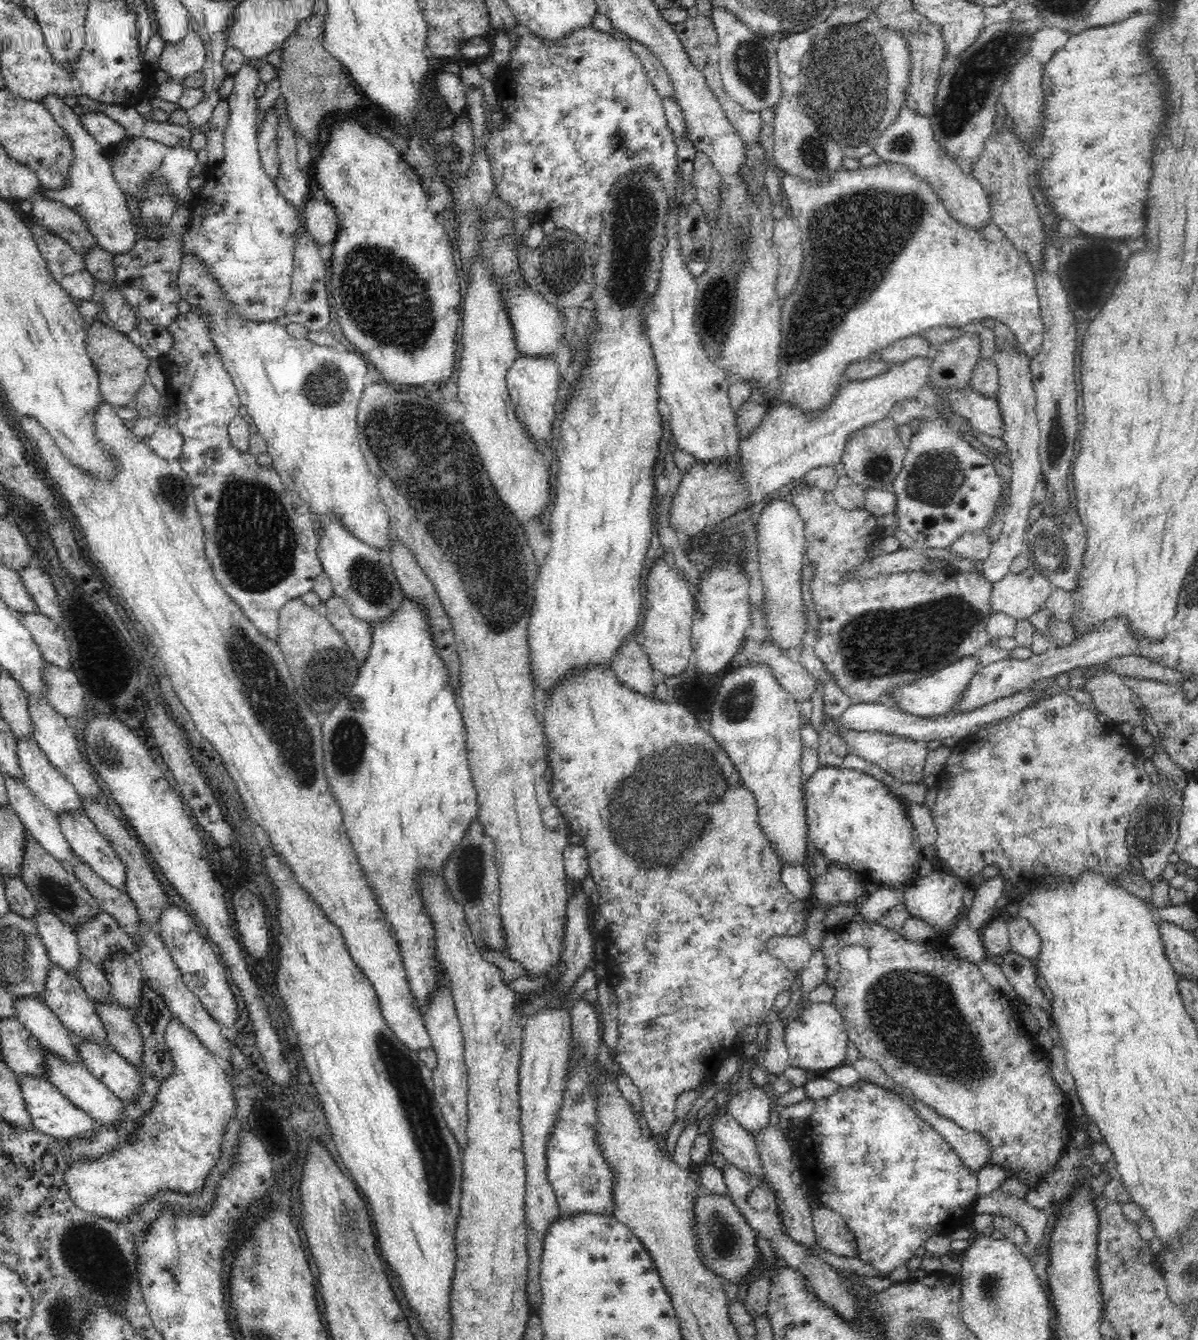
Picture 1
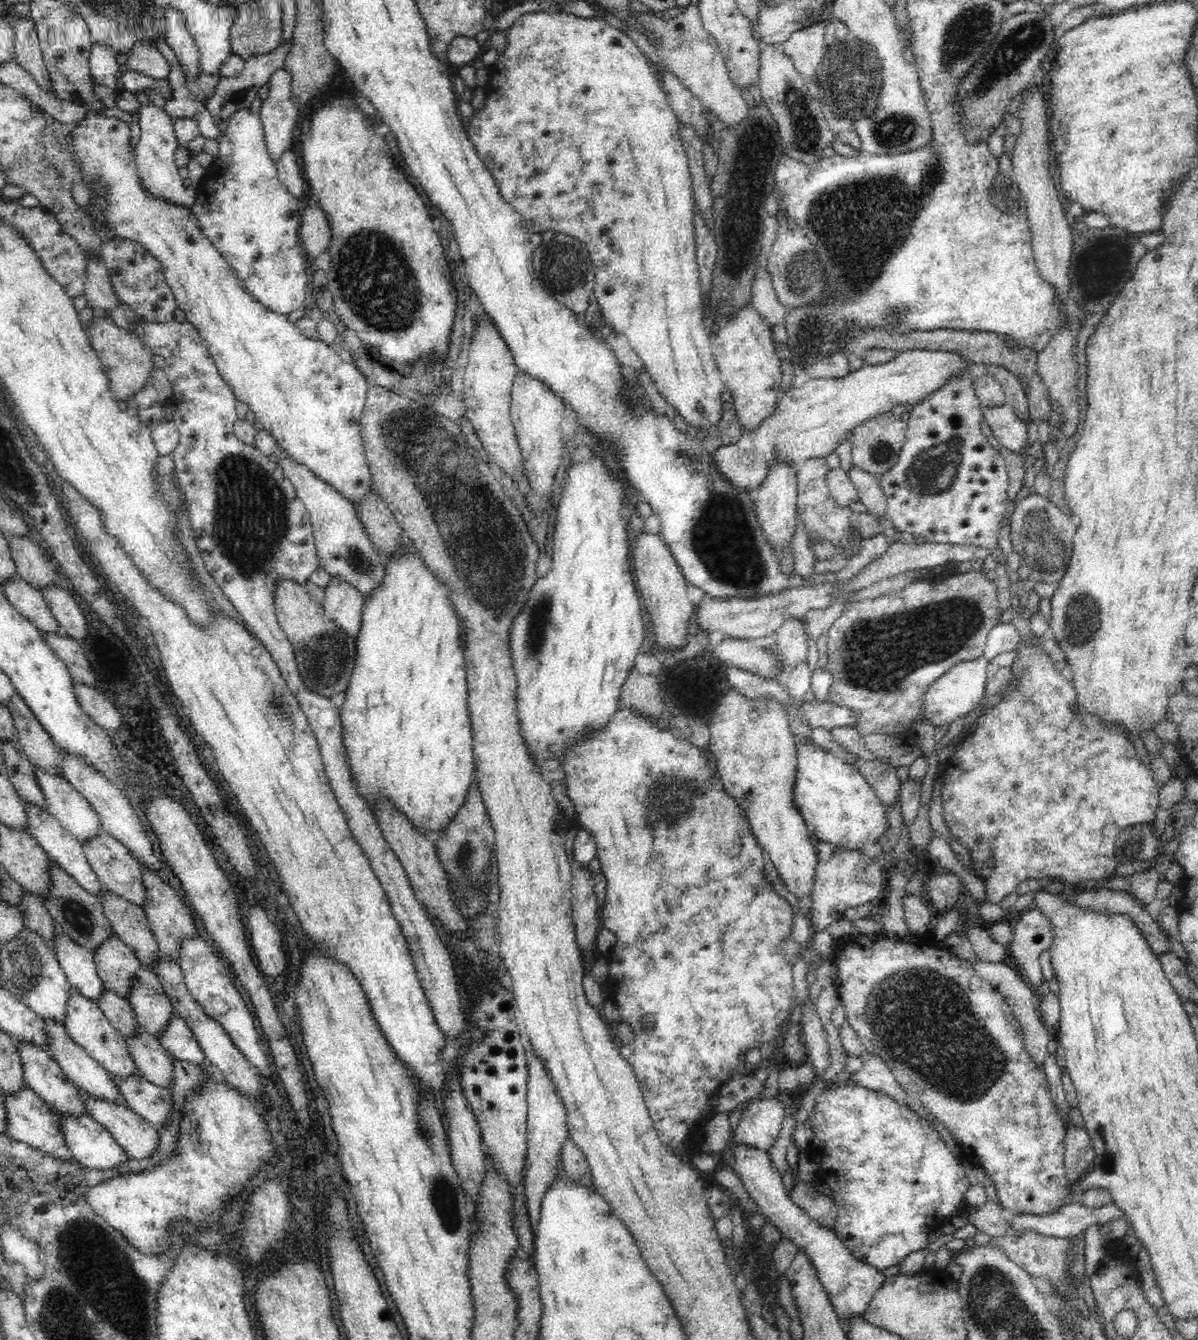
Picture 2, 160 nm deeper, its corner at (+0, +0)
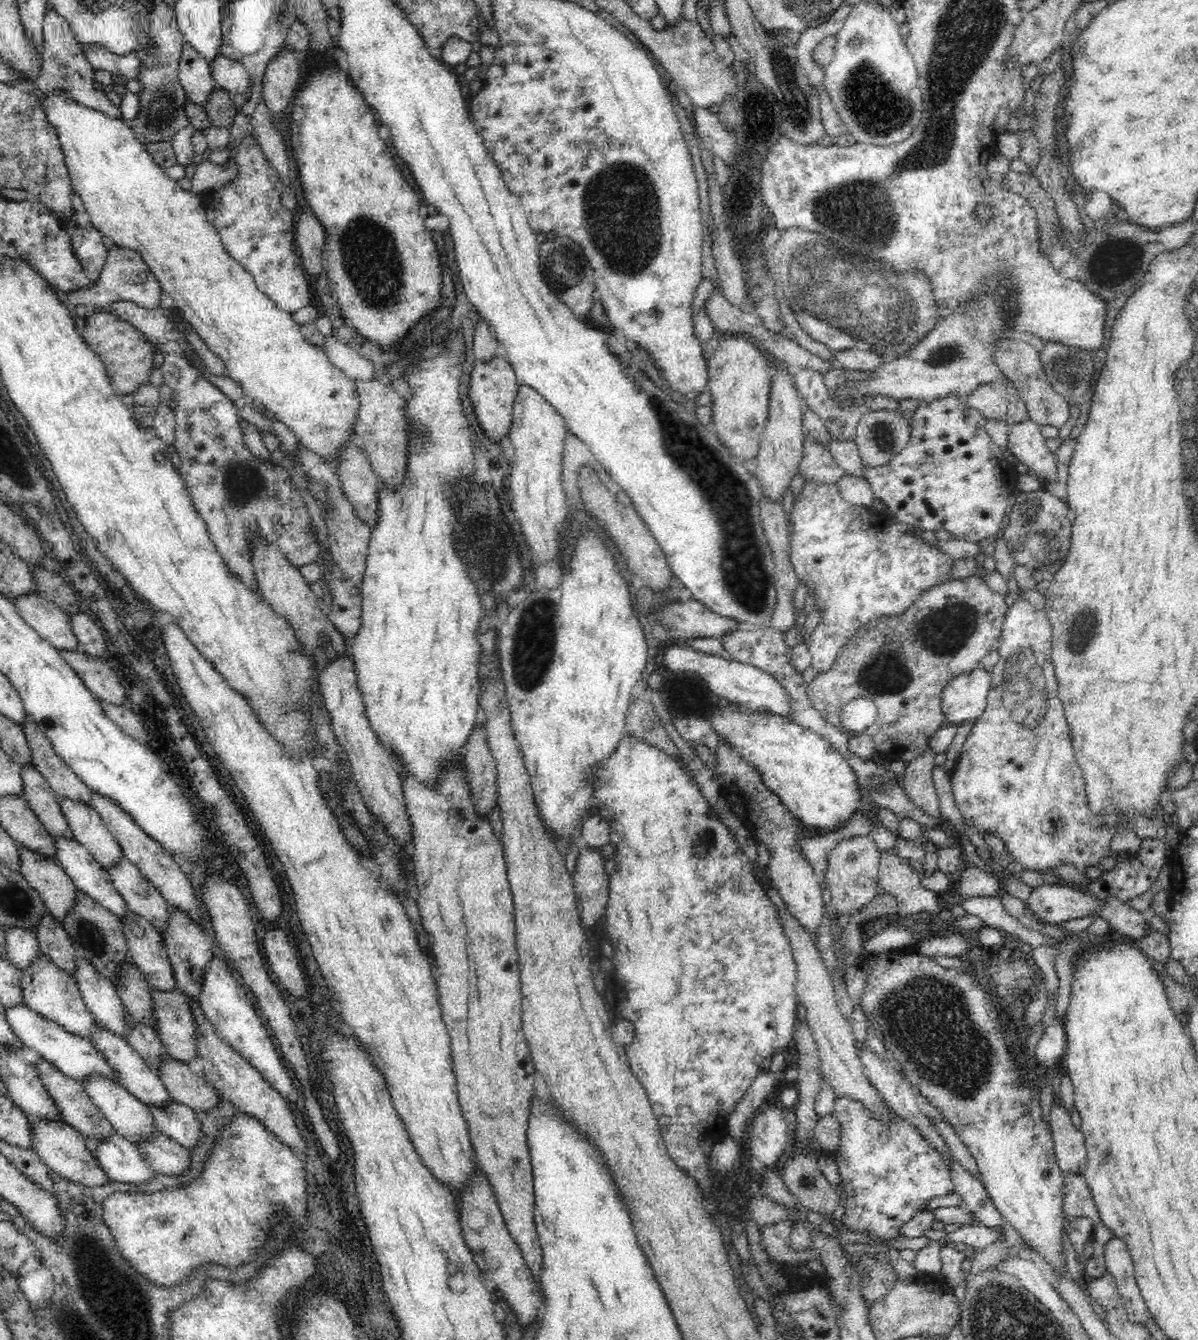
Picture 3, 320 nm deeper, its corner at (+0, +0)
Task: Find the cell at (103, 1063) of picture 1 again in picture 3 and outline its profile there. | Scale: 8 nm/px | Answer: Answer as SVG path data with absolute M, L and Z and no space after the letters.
M170 1102L166 1106L147 1106L158 1125L159 1132L175 1140L184 1148L194 1148L202 1139L202 1121L196 1111L179 1102Z

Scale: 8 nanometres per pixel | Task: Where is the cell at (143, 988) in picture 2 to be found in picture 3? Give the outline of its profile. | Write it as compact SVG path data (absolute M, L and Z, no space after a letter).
M178 988L156 990L153 993L152 1013L156 1018L156 1035L173 1059L189 1063L198 1054L198 1025L187 998Z

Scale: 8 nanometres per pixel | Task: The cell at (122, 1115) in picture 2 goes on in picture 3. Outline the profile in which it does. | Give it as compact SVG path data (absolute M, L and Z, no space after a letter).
M160 1132L148 1136L136 1147L156 1173L178 1177L191 1167L188 1149Z

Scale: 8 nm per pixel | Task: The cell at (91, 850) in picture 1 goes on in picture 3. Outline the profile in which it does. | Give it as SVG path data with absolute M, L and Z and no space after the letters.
M123 857L120 863L108 868L110 879L122 895L129 910L139 914L162 935L168 926L168 901L161 892L134 866Z

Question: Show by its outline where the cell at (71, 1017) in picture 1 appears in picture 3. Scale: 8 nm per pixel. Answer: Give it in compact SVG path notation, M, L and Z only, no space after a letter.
M96 1024L94 1034L90 1036L92 1045L102 1051L102 1055L106 1057L106 1061L110 1063L110 1067L116 1071L118 1082L137 1099L141 1100L147 1106L166 1106L170 1102L174 1102L174 1097L170 1095L170 1091L166 1089L164 1083L160 1081L160 1077L145 1062L144 1059L128 1044L128 1040L109 1030Z

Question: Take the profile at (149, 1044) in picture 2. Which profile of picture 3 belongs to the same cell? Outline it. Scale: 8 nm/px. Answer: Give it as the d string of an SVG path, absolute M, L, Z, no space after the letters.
M164 1058L158 1066L157 1076L175 1102L183 1103L196 1112L208 1112L210 1108L222 1104L216 1087L205 1079L203 1073L192 1072L187 1063Z

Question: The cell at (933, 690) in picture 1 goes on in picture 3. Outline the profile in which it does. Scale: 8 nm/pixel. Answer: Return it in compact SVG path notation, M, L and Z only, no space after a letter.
M982 668L970 670L970 672L962 672L948 680L948 684L943 689L942 711L945 715L945 721L958 726L966 720L976 721L987 708L987 699L990 693L991 671Z

